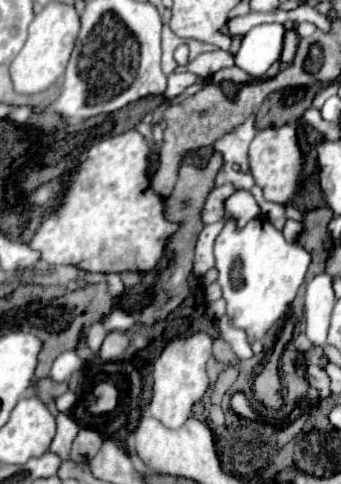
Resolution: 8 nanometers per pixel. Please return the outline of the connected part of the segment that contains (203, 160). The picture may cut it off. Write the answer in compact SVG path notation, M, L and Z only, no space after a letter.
M206 146L206 148L196 148L194 152L188 152L186 156L182 156L180 166L184 166L184 164L192 164L192 166L196 166L196 168L204 170L212 154L214 154L214 148L212 148L212 146Z

